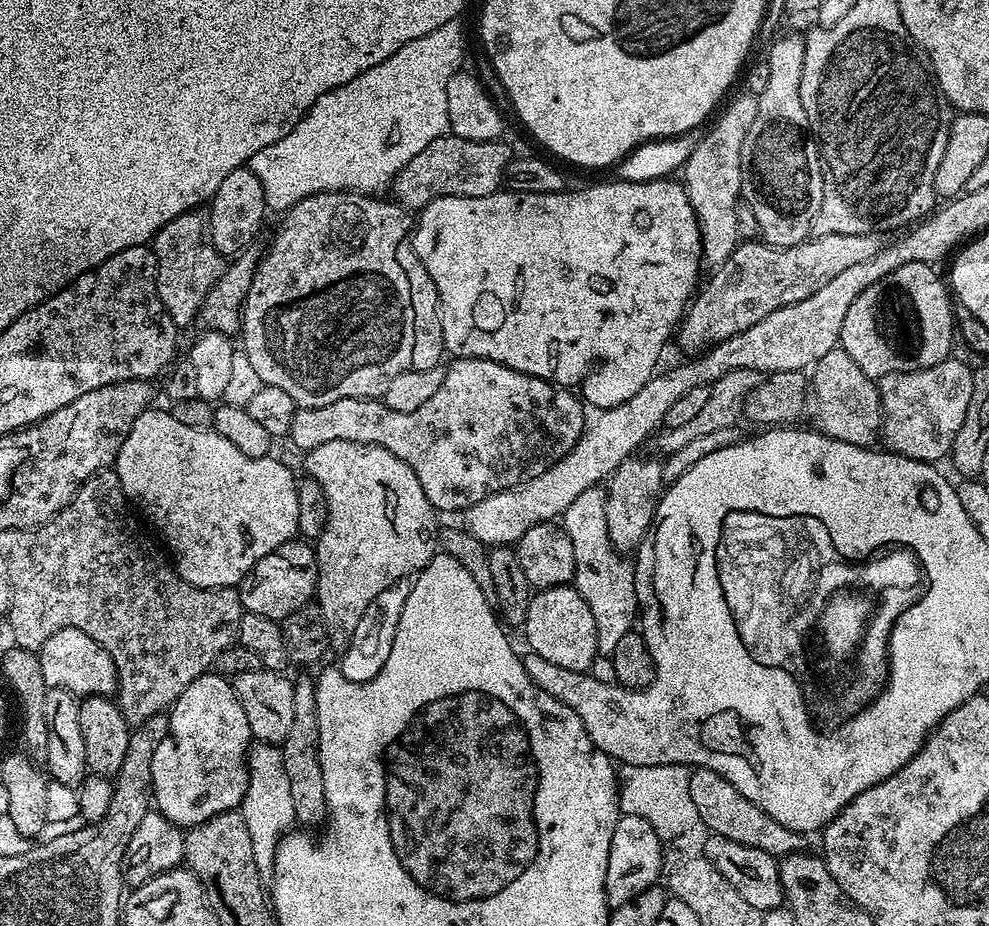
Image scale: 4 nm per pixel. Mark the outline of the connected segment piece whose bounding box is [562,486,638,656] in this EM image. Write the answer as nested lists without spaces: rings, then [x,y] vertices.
[[[600,486],[582,490],[582,494],[578,494],[578,498],[574,498],[574,502],[570,502],[570,506],[565,510],[562,526],[570,542],[574,542],[574,586],[579,590],[586,606],[590,606],[590,614],[594,614],[596,651],[601,656],[611,656],[614,646],[618,646],[618,641],[633,631],[638,620],[638,605],[633,561],[617,552],[610,542],[610,530],[606,526],[605,495],[605,489]]]

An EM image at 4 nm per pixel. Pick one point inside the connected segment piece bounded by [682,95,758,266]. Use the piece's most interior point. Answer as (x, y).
(711, 180)

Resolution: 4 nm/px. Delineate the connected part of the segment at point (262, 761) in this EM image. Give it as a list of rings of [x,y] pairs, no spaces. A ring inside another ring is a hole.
[[[256,742],[249,747],[248,789],[238,810],[246,818],[246,830],[250,830],[250,843],[254,846],[254,862],[261,877],[271,877],[276,847],[296,820],[294,798],[290,798],[290,778],[286,776],[284,759],[277,745]]]

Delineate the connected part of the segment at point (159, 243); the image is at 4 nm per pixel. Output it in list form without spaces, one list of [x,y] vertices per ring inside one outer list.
[[[200,210],[183,212],[166,226],[162,226],[150,244],[156,256],[156,297],[162,302],[164,312],[176,323],[177,329],[199,317],[206,294],[218,282],[226,267],[225,257],[214,246],[208,233],[205,213]]]

